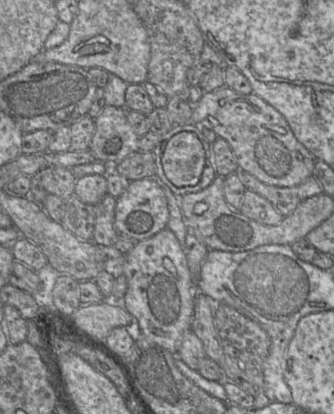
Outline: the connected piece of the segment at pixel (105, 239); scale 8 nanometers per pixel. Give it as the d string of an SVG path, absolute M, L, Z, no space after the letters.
M107 194L95 206L93 242L101 248L112 248L119 235L114 226L116 200Z

